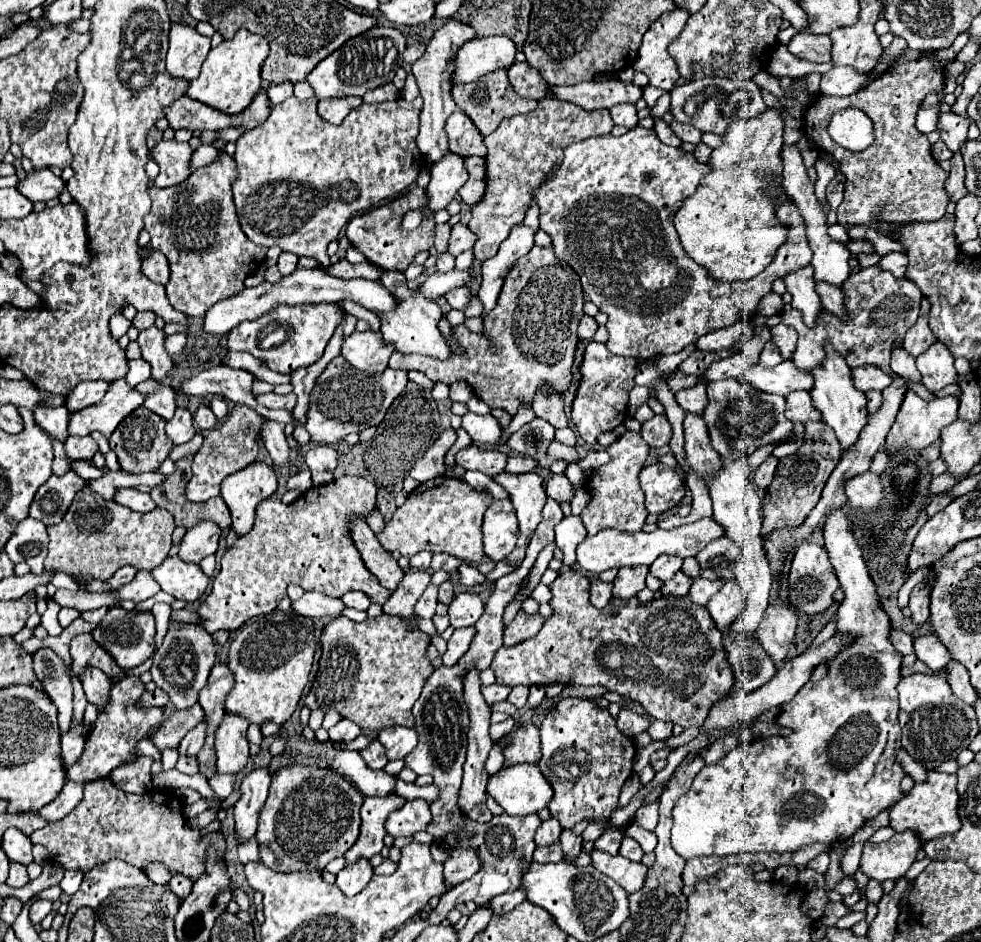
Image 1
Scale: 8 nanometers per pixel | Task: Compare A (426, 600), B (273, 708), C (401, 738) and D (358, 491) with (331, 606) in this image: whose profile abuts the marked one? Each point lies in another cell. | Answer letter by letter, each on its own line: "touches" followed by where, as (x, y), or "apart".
A: apart
B: touches (300, 614)
C: apart
D: touches (322, 593)

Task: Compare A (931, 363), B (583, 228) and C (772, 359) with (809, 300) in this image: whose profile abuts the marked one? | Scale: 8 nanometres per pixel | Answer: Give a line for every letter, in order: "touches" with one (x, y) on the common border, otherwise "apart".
A: apart
B: touches (796, 271)
C: apart

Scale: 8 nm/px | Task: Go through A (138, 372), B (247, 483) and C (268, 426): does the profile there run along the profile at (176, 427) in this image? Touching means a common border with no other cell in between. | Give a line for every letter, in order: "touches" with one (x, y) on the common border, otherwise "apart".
A: apart
B: apart
C: apart

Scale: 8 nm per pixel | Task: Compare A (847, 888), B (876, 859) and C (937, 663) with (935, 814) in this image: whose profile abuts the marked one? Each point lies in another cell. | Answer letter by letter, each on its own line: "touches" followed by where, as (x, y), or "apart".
A: apart
B: touches (913, 832)
C: apart

